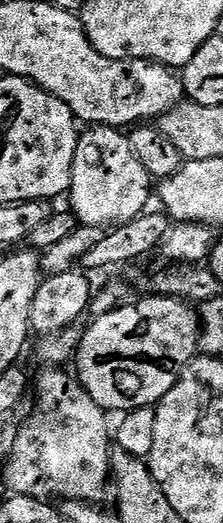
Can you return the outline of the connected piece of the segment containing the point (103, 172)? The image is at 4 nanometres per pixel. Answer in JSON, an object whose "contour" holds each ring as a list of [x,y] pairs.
{"contour":[[[92,126],[80,132],[80,141],[74,150],[71,196],[70,211],[76,215],[76,219],[81,225],[98,226],[111,230],[118,224],[125,224],[144,215],[149,207],[148,199],[151,196],[153,199],[154,196],[154,181],[152,175],[146,170],[146,166],[142,166],[142,162],[138,162],[127,135],[121,129]]]}

